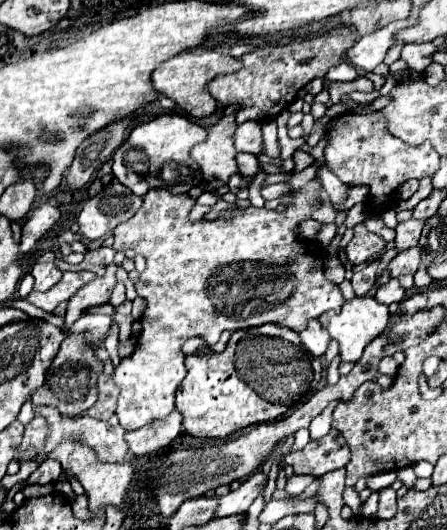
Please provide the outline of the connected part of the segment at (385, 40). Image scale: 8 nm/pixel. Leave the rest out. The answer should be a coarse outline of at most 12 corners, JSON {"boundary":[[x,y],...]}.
{"boundary":[[417,16],[391,22],[363,36],[347,60],[365,72],[383,62],[395,32],[415,26]]}

